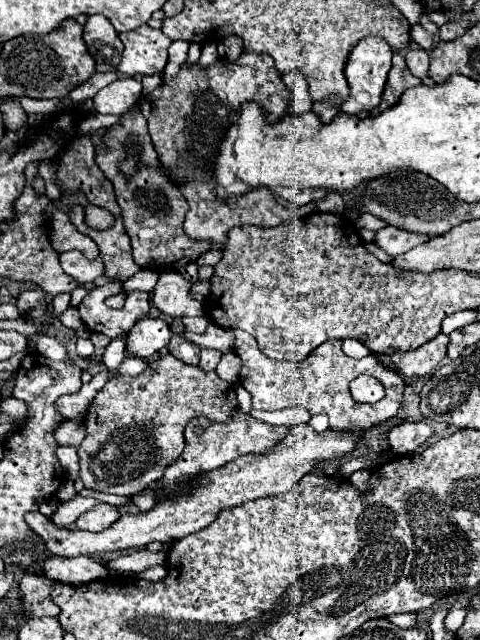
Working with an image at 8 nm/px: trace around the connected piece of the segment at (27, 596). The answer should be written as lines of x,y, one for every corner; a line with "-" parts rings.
26,573
20,577
20,591
24,599
24,613
30,617
58,617
58,605
50,599
50,591
54,591
56,579
48,579
46,575

